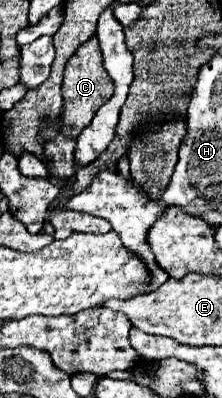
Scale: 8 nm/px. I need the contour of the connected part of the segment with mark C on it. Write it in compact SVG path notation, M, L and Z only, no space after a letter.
M92 36L88 42L84 42L76 54L68 60L66 70L64 70L64 82L62 82L62 96L64 96L64 126L66 134L70 138L76 138L94 118L98 108L114 94L114 84L108 76L108 72L102 66L102 52L98 46L98 38Z

